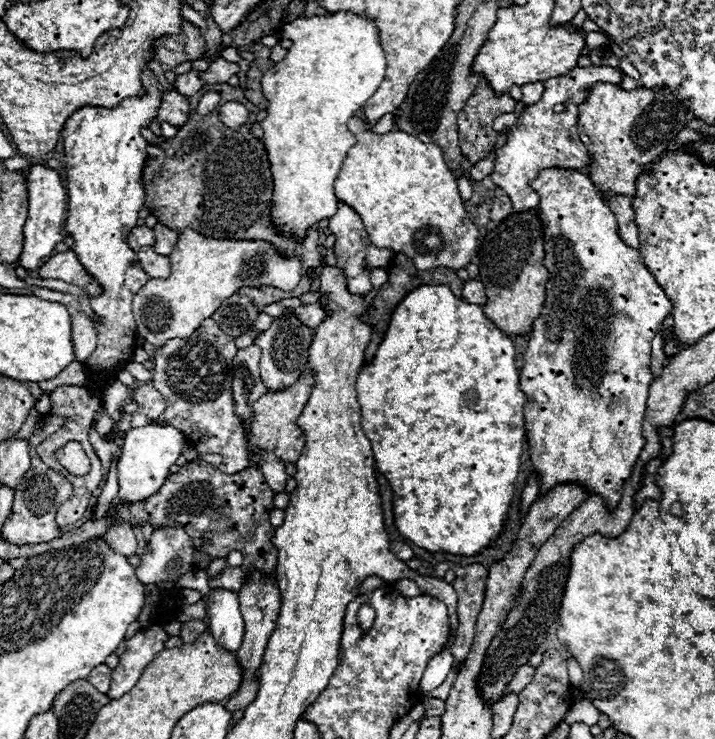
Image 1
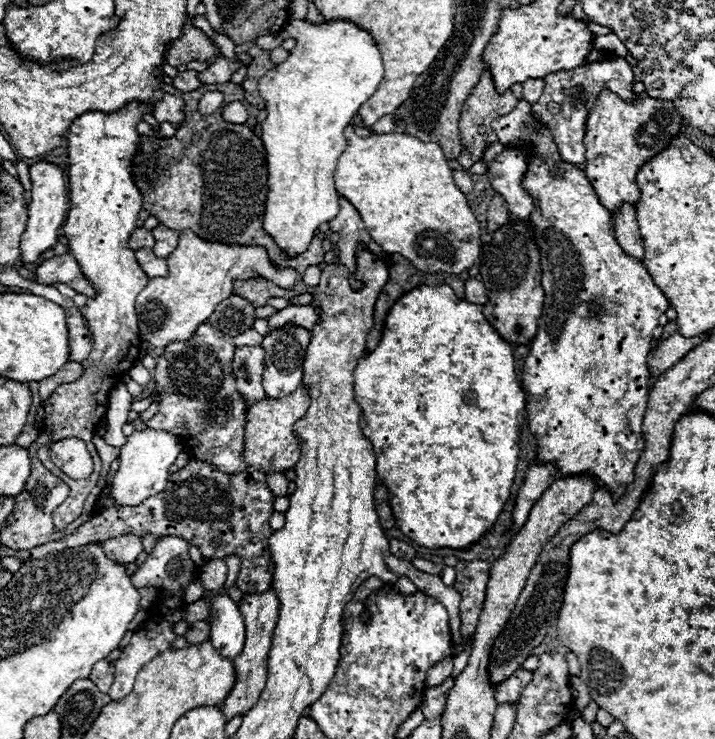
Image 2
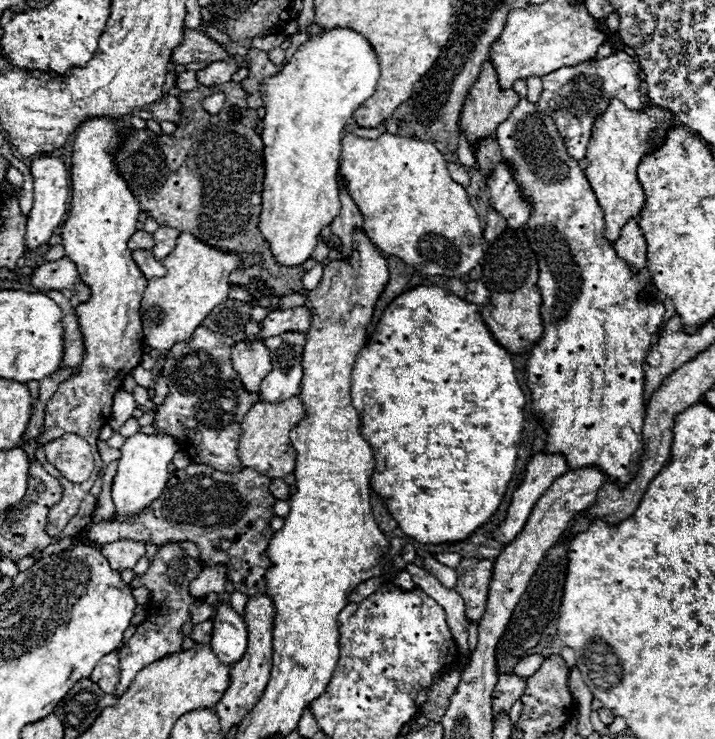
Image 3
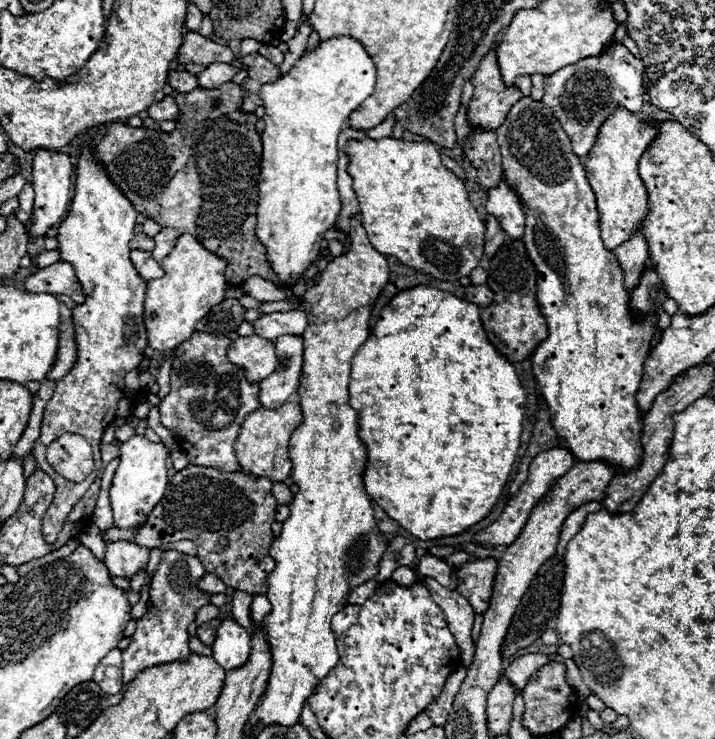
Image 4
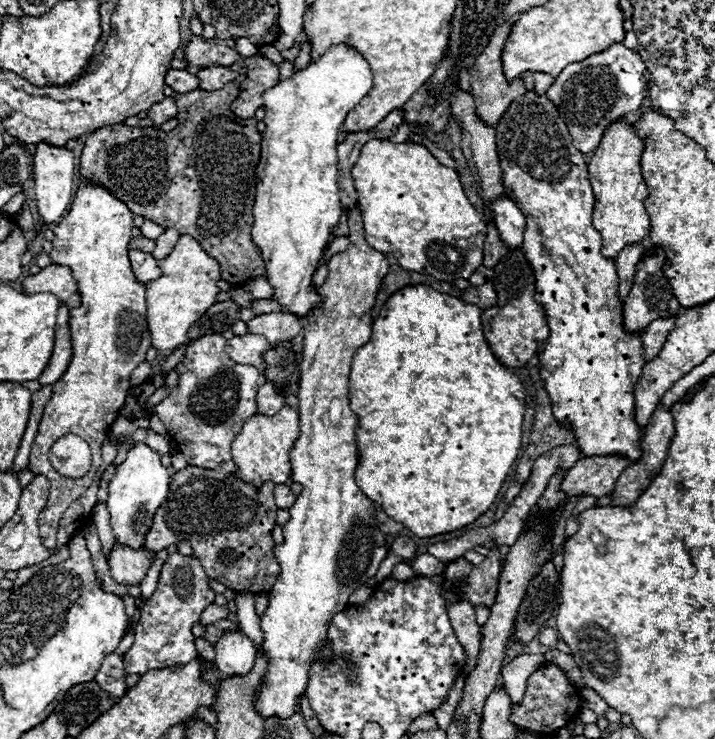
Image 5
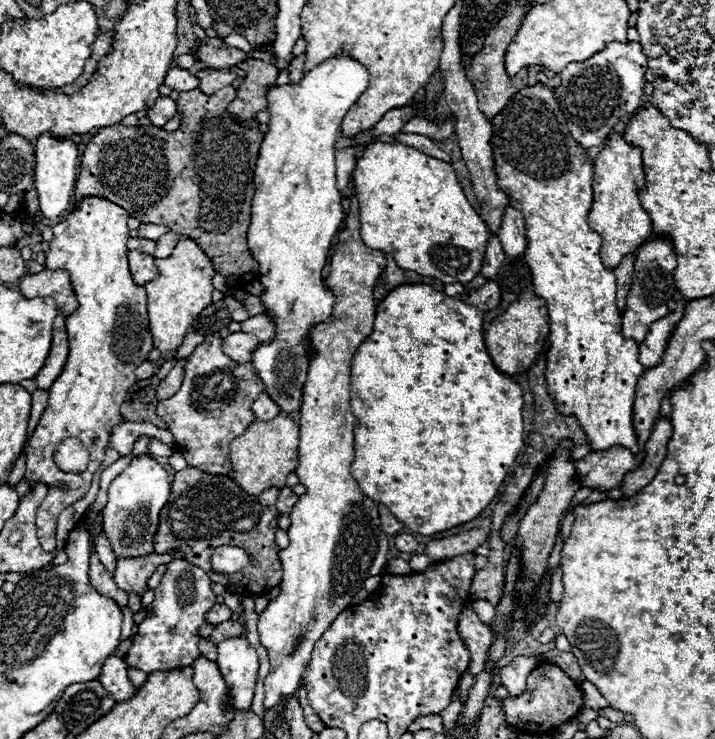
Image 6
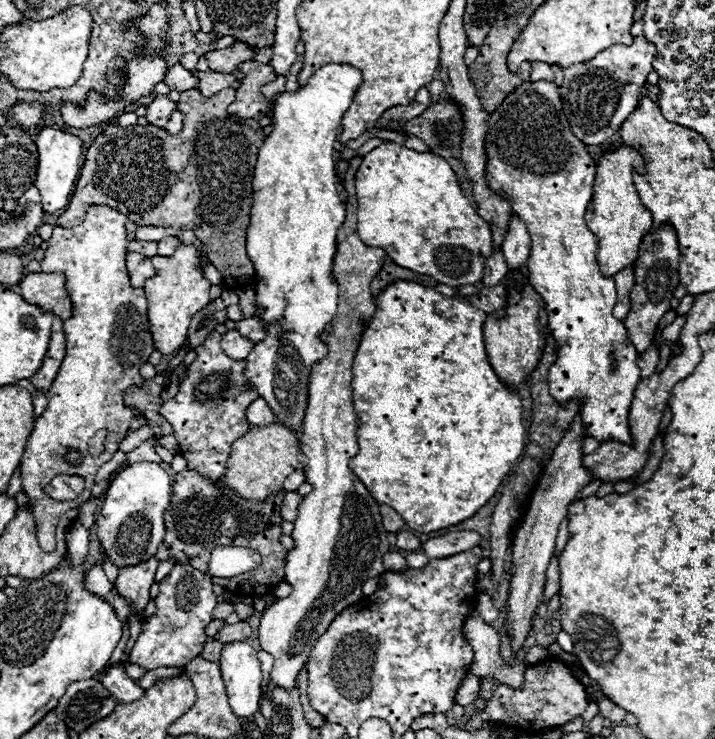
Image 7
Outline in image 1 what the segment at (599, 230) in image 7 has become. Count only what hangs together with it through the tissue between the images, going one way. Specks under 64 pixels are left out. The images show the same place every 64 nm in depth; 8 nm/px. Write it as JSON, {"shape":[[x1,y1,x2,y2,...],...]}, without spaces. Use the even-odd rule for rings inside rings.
{"shape":[[596,82,588,98,578,106,578,134,584,144,588,144,588,152,592,154,594,162,590,164,590,178,598,186,598,190,606,196,634,196,636,194,636,180,642,174,648,162,654,162,664,150,672,150,676,146,676,136,690,120,688,108,664,86,658,90,650,90,646,86,638,86,634,90,624,90,610,82]]}

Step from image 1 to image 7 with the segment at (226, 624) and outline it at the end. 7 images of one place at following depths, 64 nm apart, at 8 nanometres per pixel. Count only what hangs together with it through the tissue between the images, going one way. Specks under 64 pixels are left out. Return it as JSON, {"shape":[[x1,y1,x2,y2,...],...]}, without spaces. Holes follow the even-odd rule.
{"shape":[[228,642,222,648,218,664,234,714,238,718,252,718,258,710,262,684,256,650,246,642]]}

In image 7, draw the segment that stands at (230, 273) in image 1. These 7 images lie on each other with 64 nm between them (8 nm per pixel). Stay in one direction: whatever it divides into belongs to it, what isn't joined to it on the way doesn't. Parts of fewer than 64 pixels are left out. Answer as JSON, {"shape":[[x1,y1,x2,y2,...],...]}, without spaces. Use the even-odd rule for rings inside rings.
{"shape":[[180,244,174,256,168,256,168,258,154,256,152,264,158,274,144,284,146,298,148,298,150,332,154,336,154,344,158,352,174,354,182,348,188,336,192,314,196,314,200,308,204,308,210,302,208,292,212,284,204,278,200,250,194,248,192,244]]}

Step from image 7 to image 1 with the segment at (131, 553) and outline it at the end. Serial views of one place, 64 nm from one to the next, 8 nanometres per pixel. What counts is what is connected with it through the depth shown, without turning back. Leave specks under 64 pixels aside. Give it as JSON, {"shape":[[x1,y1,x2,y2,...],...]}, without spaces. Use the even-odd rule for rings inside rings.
{"shape":[[146,424,140,428,130,428,124,434,124,444,122,444,122,454,118,458,118,482,120,482,120,492,118,498,130,500,130,502,140,502,152,496,154,492,160,490,164,480,168,478,168,470,172,464,176,464,178,456,182,454,182,448,186,444,184,434,170,426,170,424]]}

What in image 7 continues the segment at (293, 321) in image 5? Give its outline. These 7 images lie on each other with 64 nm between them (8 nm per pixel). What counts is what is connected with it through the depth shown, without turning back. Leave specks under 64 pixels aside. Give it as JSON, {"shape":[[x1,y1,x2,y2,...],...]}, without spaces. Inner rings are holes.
{"shape":[[254,316,254,318,244,318,244,320,236,322,236,330,238,330,242,336,248,336,248,338,252,338,252,340,256,340,256,342,264,340,266,334,268,334,268,330,264,328,262,320,256,318,256,316]]}

